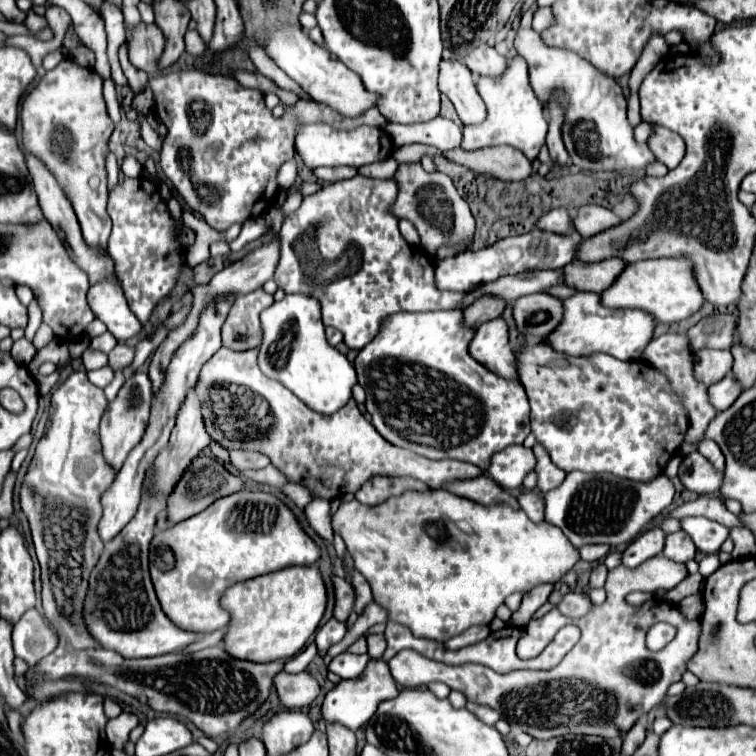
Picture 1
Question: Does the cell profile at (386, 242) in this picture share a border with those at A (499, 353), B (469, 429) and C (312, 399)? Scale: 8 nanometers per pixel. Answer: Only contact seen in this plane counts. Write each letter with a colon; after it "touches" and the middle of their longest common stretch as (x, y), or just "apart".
A: apart
B: touches (406, 311)
C: touches (315, 298)

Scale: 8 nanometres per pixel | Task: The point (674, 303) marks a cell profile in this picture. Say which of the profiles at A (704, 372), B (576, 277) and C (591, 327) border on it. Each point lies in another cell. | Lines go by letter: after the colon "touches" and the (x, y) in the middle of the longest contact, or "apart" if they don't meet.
A: apart
B: touches (615, 280)
C: touches (630, 307)

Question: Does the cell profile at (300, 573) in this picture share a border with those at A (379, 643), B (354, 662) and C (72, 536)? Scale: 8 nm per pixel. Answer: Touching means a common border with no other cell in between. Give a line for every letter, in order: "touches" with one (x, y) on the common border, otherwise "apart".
A: apart
B: apart
C: touches (250, 660)

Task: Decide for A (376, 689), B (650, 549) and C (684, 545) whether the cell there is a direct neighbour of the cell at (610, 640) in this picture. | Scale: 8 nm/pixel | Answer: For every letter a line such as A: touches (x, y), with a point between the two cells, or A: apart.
A: touches (393, 677)
B: touches (639, 565)
C: touches (671, 559)

